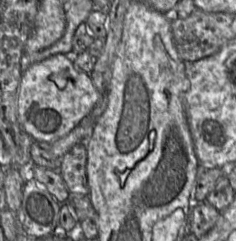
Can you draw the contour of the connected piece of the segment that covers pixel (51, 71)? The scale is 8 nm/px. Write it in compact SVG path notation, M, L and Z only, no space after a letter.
M58 53L30 65L21 76L17 118L34 140L52 143L66 136L88 116L98 101L91 75L76 68L74 55Z

